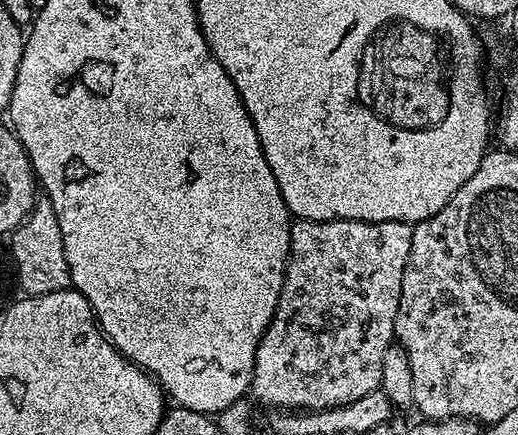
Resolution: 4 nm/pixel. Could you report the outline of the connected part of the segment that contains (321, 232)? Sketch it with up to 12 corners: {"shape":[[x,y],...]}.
{"shape":[[414,226],[290,228],[249,393],[379,389]]}

